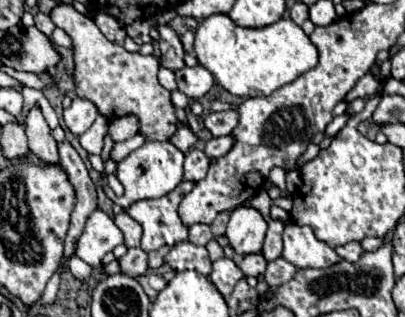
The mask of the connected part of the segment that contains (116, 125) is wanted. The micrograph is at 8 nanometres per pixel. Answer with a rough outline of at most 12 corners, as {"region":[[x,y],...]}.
{"region":[[132,114],[112,118],[114,142],[130,140],[140,122]]}

